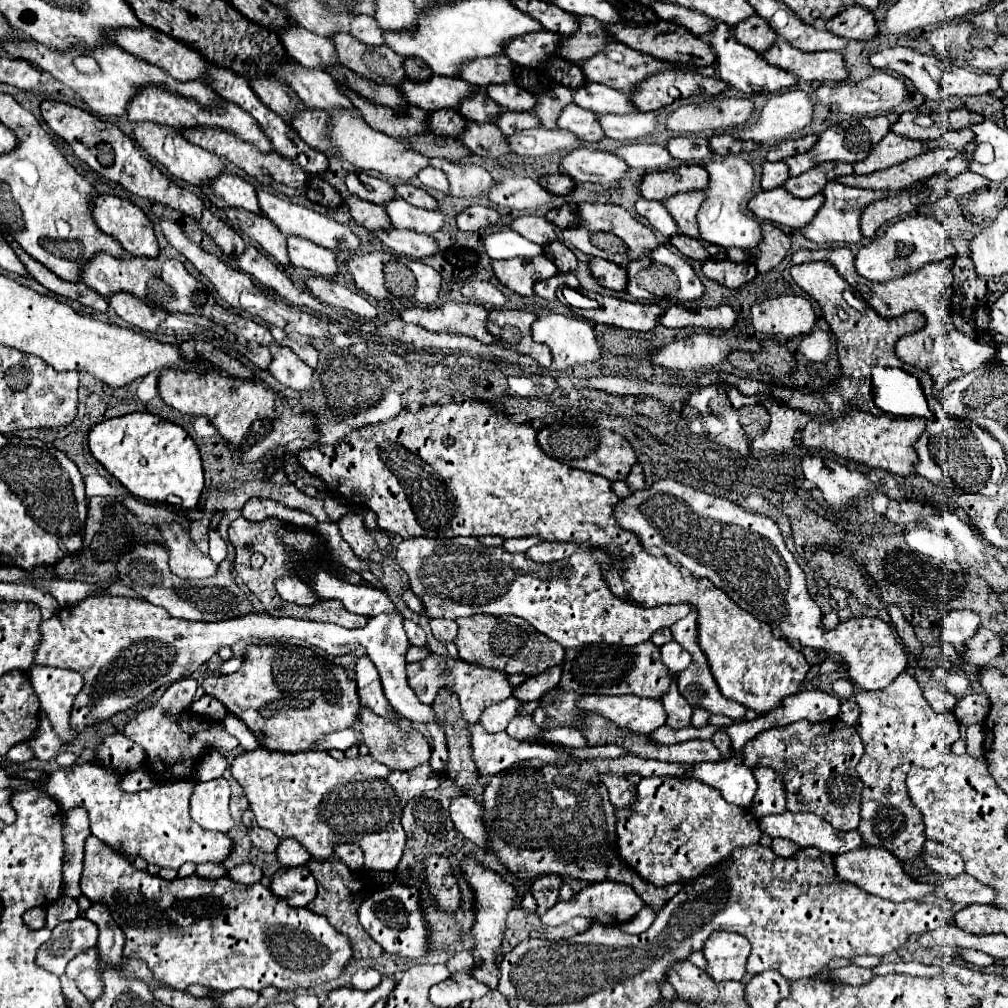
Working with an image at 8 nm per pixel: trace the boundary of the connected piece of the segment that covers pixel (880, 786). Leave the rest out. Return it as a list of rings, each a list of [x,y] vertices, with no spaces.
[[[899,674],[885,690],[877,692],[863,692],[855,696],[855,702],[861,708],[861,718],[855,724],[863,746],[865,754],[861,762],[857,764],[859,778],[863,780],[863,794],[861,794],[861,822],[859,822],[859,834],[863,838],[865,846],[875,846],[875,848],[885,848],[891,854],[895,854],[901,862],[913,862],[921,856],[923,842],[925,838],[925,824],[921,818],[921,812],[911,804],[907,796],[907,786],[905,778],[911,766],[919,768],[935,768],[943,764],[943,758],[951,752],[951,744],[961,736],[959,734],[959,722],[951,712],[937,714],[927,698],[923,698],[923,690],[915,682],[913,676],[909,674]]]

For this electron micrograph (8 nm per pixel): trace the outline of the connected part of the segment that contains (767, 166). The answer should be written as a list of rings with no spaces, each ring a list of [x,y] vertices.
[[[765,162],[763,164],[763,178],[761,178],[763,190],[779,188],[787,182],[787,178],[789,178],[789,170],[785,162]]]

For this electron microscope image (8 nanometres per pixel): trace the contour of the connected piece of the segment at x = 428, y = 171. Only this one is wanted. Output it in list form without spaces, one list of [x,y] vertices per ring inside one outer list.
[[[427,166],[419,172],[419,180],[423,182],[425,188],[433,188],[433,190],[439,190],[439,192],[449,192],[449,182],[447,182],[447,174],[443,174],[443,170],[439,168],[433,168],[433,166]]]

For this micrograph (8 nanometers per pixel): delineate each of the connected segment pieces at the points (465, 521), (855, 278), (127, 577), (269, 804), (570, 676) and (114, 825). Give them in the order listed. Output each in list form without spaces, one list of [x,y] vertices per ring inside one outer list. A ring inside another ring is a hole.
[[[463,398],[463,406],[459,406],[459,402],[451,402],[447,406],[425,406],[421,408],[419,412],[411,414],[409,410],[403,410],[399,416],[395,416],[393,420],[385,422],[385,424],[371,424],[371,426],[363,426],[359,430],[353,430],[349,432],[343,440],[339,440],[337,444],[331,444],[331,446],[311,446],[309,450],[301,450],[299,452],[299,462],[301,466],[313,474],[313,476],[319,476],[323,478],[329,488],[335,492],[335,494],[341,494],[347,498],[349,504],[353,506],[359,506],[363,504],[365,508],[373,510],[377,514],[377,524],[381,530],[389,532],[389,534],[399,534],[401,538],[419,538],[419,536],[425,536],[425,538],[453,538],[453,536],[501,536],[501,538],[529,538],[529,536],[539,536],[547,542],[575,542],[575,544],[587,544],[589,548],[595,548],[595,550],[603,550],[605,554],[609,554],[613,558],[613,564],[611,568],[603,570],[603,578],[609,586],[609,590],[619,598],[625,596],[625,600],[629,602],[635,602],[635,604],[641,604],[641,606],[647,606],[647,608],[653,608],[653,606],[661,606],[661,604],[689,604],[695,608],[697,612],[697,632],[699,632],[699,646],[703,650],[703,654],[707,656],[709,660],[709,666],[711,666],[711,672],[713,672],[713,678],[717,680],[723,696],[727,696],[729,700],[735,700],[755,712],[769,712],[773,710],[775,706],[779,706],[779,702],[785,698],[785,696],[791,696],[795,692],[799,692],[799,684],[803,682],[807,670],[809,670],[809,664],[803,656],[803,652],[795,650],[793,646],[789,646],[787,640],[783,638],[775,638],[771,634],[771,628],[769,624],[763,624],[759,622],[753,614],[745,612],[743,608],[739,608],[735,602],[731,602],[731,598],[727,598],[727,594],[719,588],[715,588],[709,580],[705,578],[695,578],[687,572],[681,572],[681,568],[677,564],[671,564],[667,556],[653,556],[649,554],[647,550],[643,550],[639,538],[635,534],[631,534],[631,530],[623,530],[615,516],[613,516],[613,508],[617,506],[619,498],[611,492],[611,482],[607,482],[607,478],[603,476],[597,476],[597,474],[589,474],[589,472],[583,472],[583,470],[575,470],[575,468],[569,468],[567,464],[559,462],[559,460],[553,460],[549,458],[537,444],[537,432],[535,428],[531,428],[529,424],[515,424],[511,422],[509,418],[505,418],[501,412],[497,412],[493,406],[489,404],[481,404],[481,402],[475,402],[475,400],[467,400]],[[343,448],[365,448],[365,450],[359,450],[359,456],[335,456],[335,450],[343,450]]]
[[[835,248],[835,250],[797,250],[791,256],[793,264],[807,264],[807,262],[829,262],[835,266],[835,270],[845,276],[845,280],[851,284],[851,288],[857,290],[857,294],[883,318],[897,318],[899,314],[905,312],[919,312],[927,318],[927,324],[921,332],[909,334],[897,342],[897,356],[901,362],[915,366],[923,372],[927,372],[933,378],[933,390],[941,392],[949,380],[959,378],[979,366],[989,366],[989,362],[995,362],[995,348],[993,346],[981,346],[973,342],[971,338],[963,336],[961,332],[955,330],[953,320],[951,320],[951,298],[953,298],[953,262],[955,258],[945,258],[933,264],[927,264],[919,268],[913,274],[907,274],[903,278],[885,282],[885,284],[875,284],[863,280],[855,270],[853,270],[853,252],[849,248]]]
[[[157,544],[135,546],[129,554],[121,556],[117,564],[119,580],[123,580],[125,586],[133,588],[147,602],[161,606],[171,616],[179,616],[183,620],[217,622],[223,618],[241,618],[243,614],[257,612],[249,602],[249,598],[245,596],[245,592],[237,586],[237,580],[233,578],[233,572],[225,562],[219,566],[219,574],[203,580],[181,580],[175,574],[171,574],[167,562],[169,562],[169,554],[163,546]]]
[[[265,748],[239,754],[231,764],[231,774],[237,784],[243,788],[243,794],[249,802],[249,810],[255,814],[255,820],[261,828],[271,830],[281,840],[295,838],[307,848],[311,858],[329,860],[335,854],[335,844],[355,842],[365,854],[365,868],[369,870],[395,870],[405,848],[405,830],[401,826],[401,812],[409,800],[423,796],[427,790],[439,786],[439,778],[433,774],[429,764],[417,766],[413,770],[401,772],[391,770],[385,764],[379,764],[375,758],[343,758],[333,760],[327,752],[297,752],[297,754],[271,754]]]
[[[643,642],[637,646],[613,646],[613,644],[591,644],[583,648],[569,648],[565,652],[563,676],[559,686],[563,690],[573,690],[577,694],[617,694],[619,686],[627,686],[631,694],[639,698],[663,698],[671,686],[673,674],[663,666],[659,658],[659,648],[653,642]]]
[[[97,764],[75,766],[73,770],[57,770],[49,776],[47,794],[55,798],[61,810],[83,806],[89,812],[91,834],[113,848],[123,848],[125,856],[139,854],[147,864],[161,868],[181,868],[185,862],[223,862],[231,852],[231,838],[223,832],[211,832],[197,826],[189,816],[191,780],[157,782],[147,792],[125,794],[115,788],[121,776]]]

